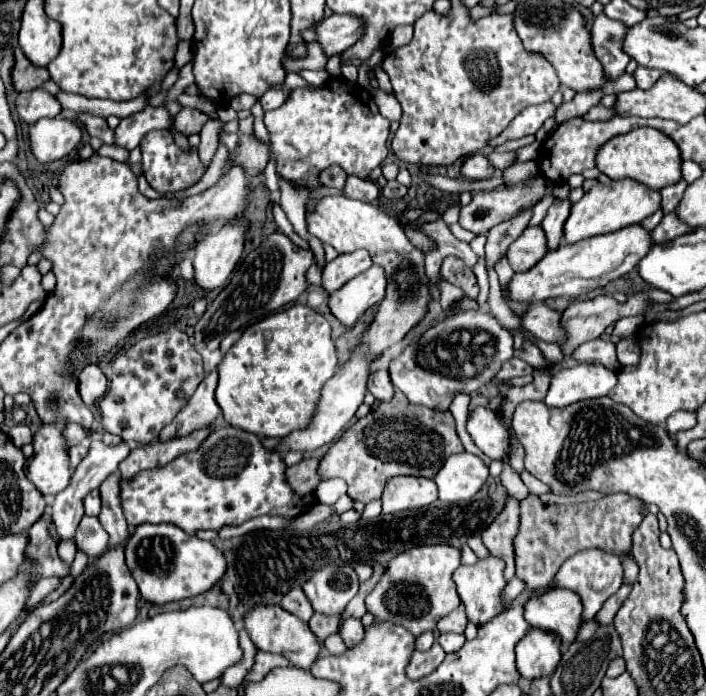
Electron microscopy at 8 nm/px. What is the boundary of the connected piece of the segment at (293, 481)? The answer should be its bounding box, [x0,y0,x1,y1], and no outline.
[286,459,322,495]

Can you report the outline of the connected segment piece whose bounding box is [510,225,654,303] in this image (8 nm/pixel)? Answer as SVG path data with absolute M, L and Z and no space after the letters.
M642 225L626 227L612 235L596 235L584 243L562 243L526 273L516 273L510 281L510 297L516 301L544 301L550 297L578 297L584 289L604 287L608 281L630 273L654 245L652 233Z

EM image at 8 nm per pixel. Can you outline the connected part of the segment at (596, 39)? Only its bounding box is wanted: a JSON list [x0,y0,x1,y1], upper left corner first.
[592,13,630,79]

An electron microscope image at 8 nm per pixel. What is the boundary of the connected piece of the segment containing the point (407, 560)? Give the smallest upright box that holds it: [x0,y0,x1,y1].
[366,545,460,637]

